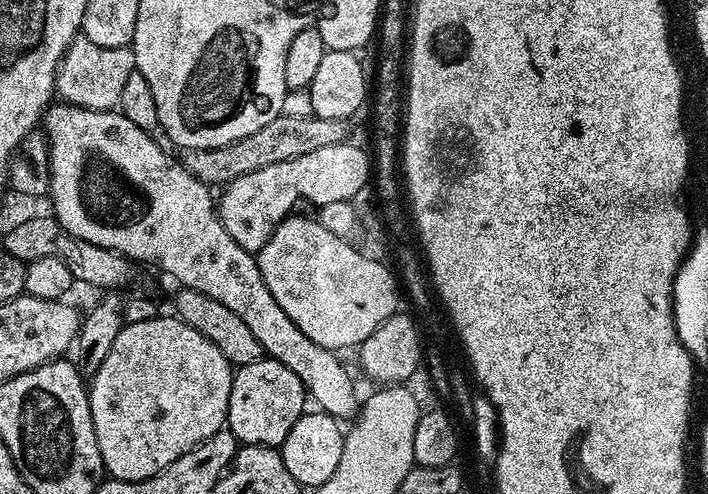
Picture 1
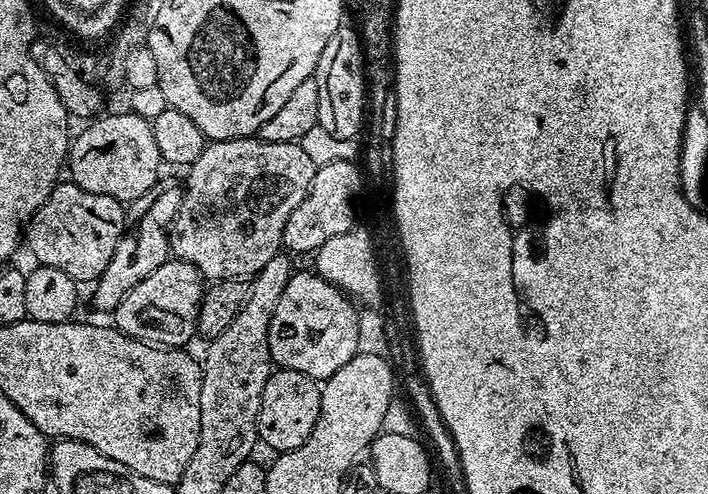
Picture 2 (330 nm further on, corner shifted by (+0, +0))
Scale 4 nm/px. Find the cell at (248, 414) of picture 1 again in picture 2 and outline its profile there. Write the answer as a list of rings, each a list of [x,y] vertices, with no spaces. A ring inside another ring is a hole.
[[[282,368],[273,371],[272,377],[266,382],[266,390],[262,390],[262,406],[258,410],[258,418],[256,419],[256,434],[259,443],[273,448],[273,453],[276,454],[289,452],[302,446],[302,442],[306,442],[306,438],[310,438],[310,430],[314,430],[314,422],[318,422],[320,390],[321,385],[317,381],[298,370]]]

